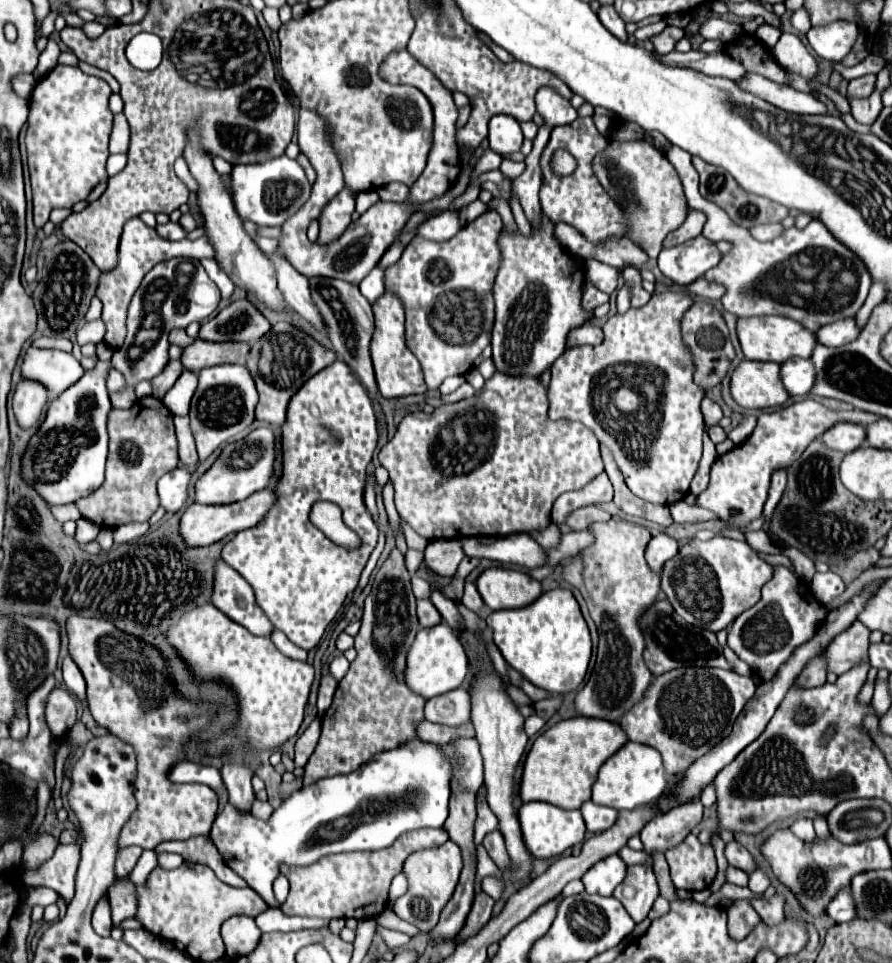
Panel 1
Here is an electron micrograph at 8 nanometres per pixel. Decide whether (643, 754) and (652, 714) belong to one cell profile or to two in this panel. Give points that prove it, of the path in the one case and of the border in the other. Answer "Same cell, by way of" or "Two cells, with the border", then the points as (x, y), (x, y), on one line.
Two cells, with the border (630, 740), (635, 743), (649, 745), (649, 747), (659, 751), (663, 758), (665, 773), (669, 779)

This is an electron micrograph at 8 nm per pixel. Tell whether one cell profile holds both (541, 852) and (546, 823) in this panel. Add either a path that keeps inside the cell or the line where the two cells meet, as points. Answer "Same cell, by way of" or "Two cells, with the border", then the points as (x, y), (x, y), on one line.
Same cell, by way of (550, 846)

